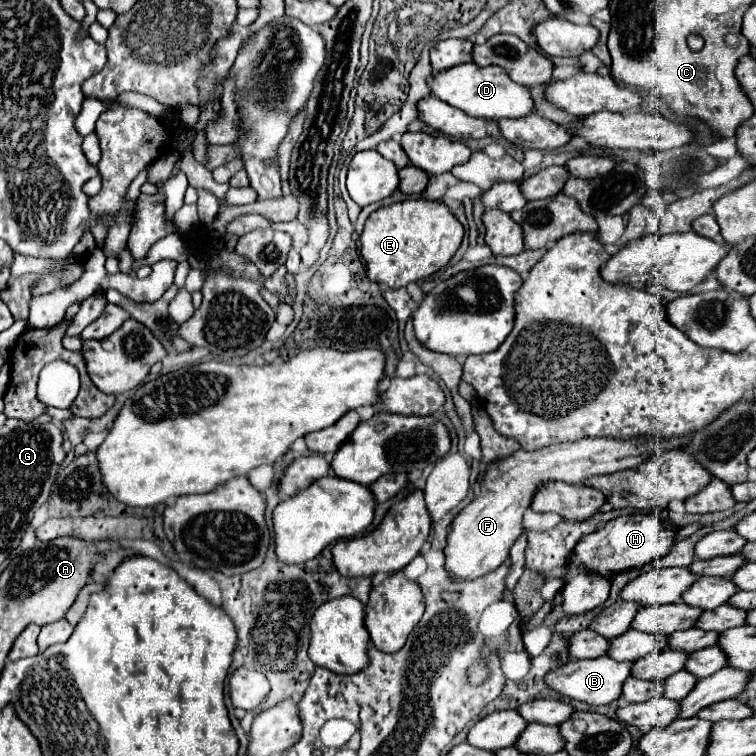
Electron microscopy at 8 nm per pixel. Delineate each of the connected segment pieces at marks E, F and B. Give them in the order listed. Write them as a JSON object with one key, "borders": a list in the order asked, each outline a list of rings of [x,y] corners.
{"borders":[[[[428,198],[402,200],[378,208],[368,216],[364,232],[358,238],[358,252],[372,282],[388,288],[402,288],[446,266],[460,248],[462,238],[464,228],[446,204]]],[[[692,434],[672,436],[672,440],[652,442],[652,440],[620,440],[620,438],[584,438],[576,442],[552,444],[538,450],[518,450],[514,456],[488,464],[488,472],[480,478],[480,494],[452,520],[448,532],[446,572],[452,580],[476,580],[496,566],[508,560],[508,552],[514,540],[522,532],[522,516],[530,506],[532,494],[544,480],[562,480],[568,484],[580,484],[596,474],[612,474],[628,468],[638,468],[648,456],[684,448],[692,440]]],[[[600,656],[594,660],[572,660],[564,664],[564,668],[560,666],[558,670],[546,676],[546,684],[556,692],[560,692],[562,696],[568,696],[574,700],[582,700],[588,704],[610,704],[620,698],[624,680],[630,676],[630,672],[632,672],[632,662],[628,660],[618,662],[618,660],[612,660],[610,656]]]]}

